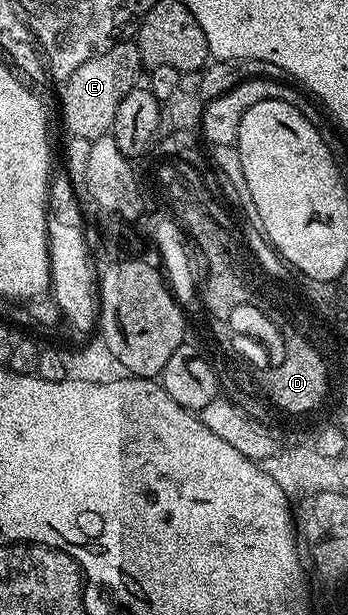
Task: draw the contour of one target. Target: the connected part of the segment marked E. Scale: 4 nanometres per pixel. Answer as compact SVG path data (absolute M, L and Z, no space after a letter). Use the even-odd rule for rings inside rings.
M123 39L108 51L88 59L66 81L61 82L62 89L62 125L70 137L88 139L90 142L98 137L107 136L113 130L116 111L128 95L139 84L138 76L144 73L142 56L133 40Z

